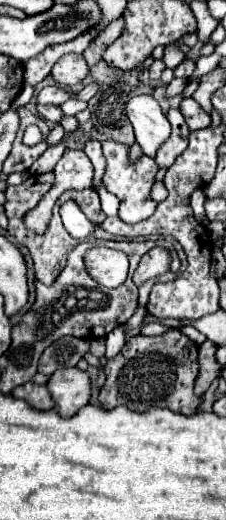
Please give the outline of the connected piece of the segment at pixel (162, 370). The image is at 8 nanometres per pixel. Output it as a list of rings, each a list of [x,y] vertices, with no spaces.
[[[170,329],[162,337],[134,335],[126,341],[124,349],[106,363],[106,383],[100,389],[100,407],[110,411],[118,405],[128,407],[130,411],[144,413],[150,407],[166,407],[174,413],[194,415],[200,399],[194,395],[194,379],[198,375],[198,345],[188,337],[178,335],[176,329]]]

